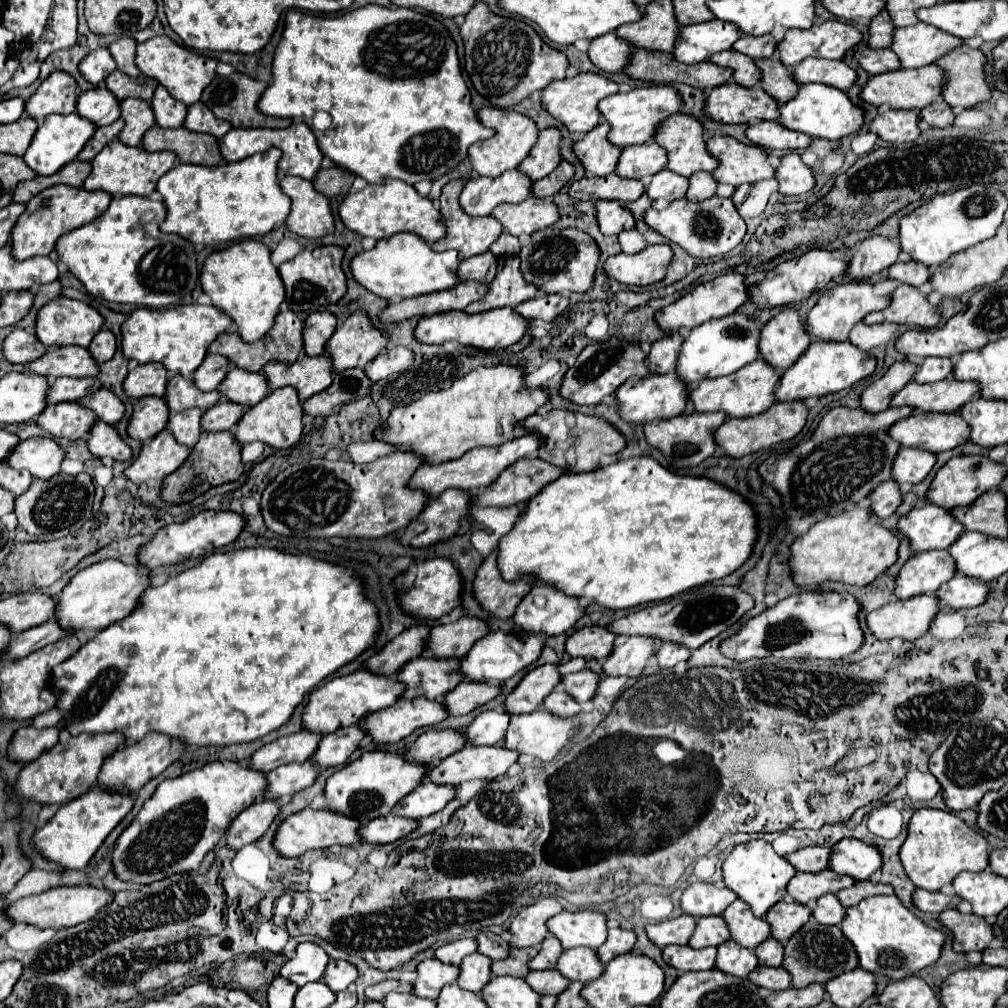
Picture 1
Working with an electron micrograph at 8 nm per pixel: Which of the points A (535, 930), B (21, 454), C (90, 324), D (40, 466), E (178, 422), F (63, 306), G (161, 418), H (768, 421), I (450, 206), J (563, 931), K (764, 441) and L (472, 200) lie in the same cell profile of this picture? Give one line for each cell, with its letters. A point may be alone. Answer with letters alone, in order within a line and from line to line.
A
B D
C F
E
G
H K
I
J
L

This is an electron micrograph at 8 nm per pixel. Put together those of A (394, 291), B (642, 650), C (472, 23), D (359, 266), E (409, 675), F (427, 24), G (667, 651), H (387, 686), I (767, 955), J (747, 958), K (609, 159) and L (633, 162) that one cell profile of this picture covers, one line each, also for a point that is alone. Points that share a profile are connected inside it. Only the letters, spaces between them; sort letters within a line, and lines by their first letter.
A D
B
C
E
F
G
H
I
J
K
L

